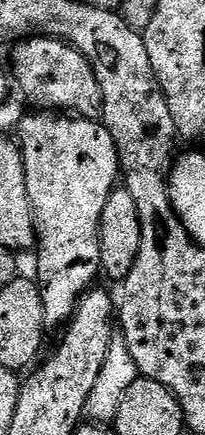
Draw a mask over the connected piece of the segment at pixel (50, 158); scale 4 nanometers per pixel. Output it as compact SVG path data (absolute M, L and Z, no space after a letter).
M27 113L23 120L19 123L19 136L17 142L20 151L23 153L23 168L25 169L25 185L27 186L27 201L31 207L31 222L35 227L34 242L39 245L39 256L35 259L35 275L37 280L37 290L39 293L39 304L42 307L43 321L48 328L62 328L68 322L71 315L74 314L75 305L79 302L79 298L84 291L88 290L89 285L95 279L95 275L100 274L99 270L99 221L101 213L105 209L105 201L110 197L111 192L116 190L118 180L121 175L119 166L119 152L115 149L113 137L109 134L106 127L98 122L90 123L87 119L66 119L68 116L63 113L56 114L54 117L44 117L39 113Z

